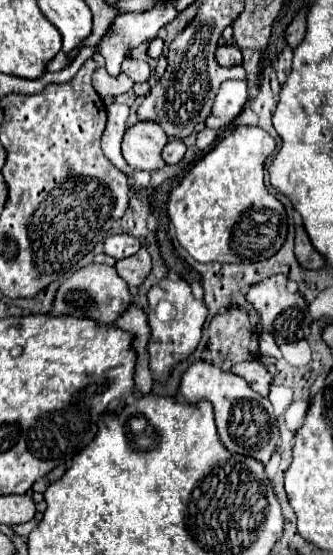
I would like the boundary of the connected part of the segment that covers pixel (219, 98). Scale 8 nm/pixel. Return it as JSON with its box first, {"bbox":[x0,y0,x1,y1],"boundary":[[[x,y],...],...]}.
{"bbox":[204,81,248,129],"boundary":[[[224,81],[216,95],[212,113],[204,121],[210,129],[222,129],[230,125],[236,115],[242,111],[244,103],[248,101],[248,83],[246,81]]]}

